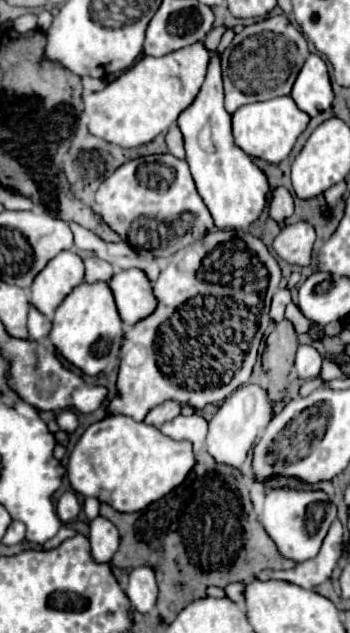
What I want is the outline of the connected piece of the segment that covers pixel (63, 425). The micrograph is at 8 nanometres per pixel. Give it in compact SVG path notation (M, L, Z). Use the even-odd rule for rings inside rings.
M61 411L57 415L57 425L59 425L61 431L73 433L77 429L77 415L75 415L75 411Z

